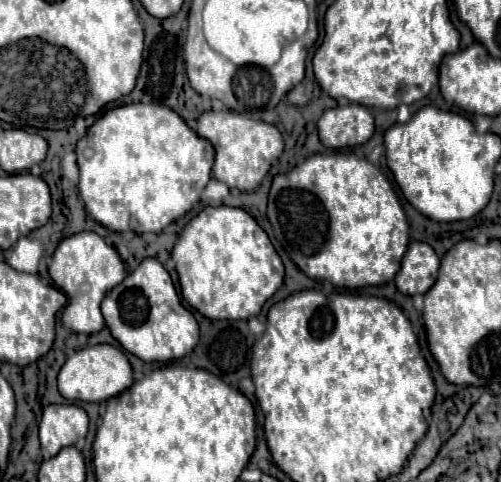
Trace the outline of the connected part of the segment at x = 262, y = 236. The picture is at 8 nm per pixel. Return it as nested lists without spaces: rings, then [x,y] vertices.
[[[208,206],[198,216],[194,216],[180,232],[172,250],[172,260],[176,262],[184,300],[210,320],[246,320],[256,316],[264,302],[282,286],[284,280],[284,264],[268,234],[246,210],[232,206]]]

